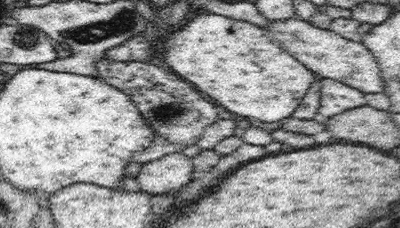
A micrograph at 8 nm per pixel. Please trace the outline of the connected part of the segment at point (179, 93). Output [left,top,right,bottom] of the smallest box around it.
[96,58,218,164]

